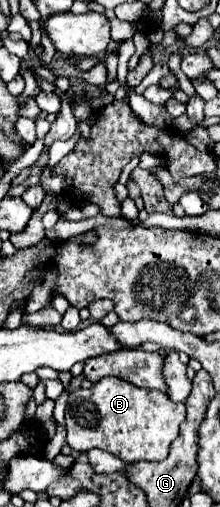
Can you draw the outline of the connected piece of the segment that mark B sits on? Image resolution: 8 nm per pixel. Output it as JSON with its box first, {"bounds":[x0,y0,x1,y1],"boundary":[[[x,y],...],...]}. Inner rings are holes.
{"bounds":[65,376,185,462],"boundary":[[[107,376],[93,384],[93,388],[79,388],[69,396],[65,412],[67,444],[77,452],[101,448],[123,462],[165,460],[183,420],[185,404],[171,402],[165,392],[135,388],[121,378]]]}

